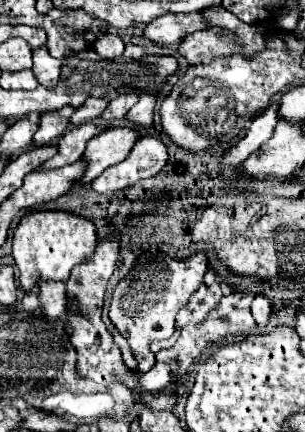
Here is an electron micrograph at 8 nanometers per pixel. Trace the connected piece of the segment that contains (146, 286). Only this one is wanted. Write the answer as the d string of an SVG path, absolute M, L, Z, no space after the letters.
M147 250L143 252L143 258L139 258L133 264L129 274L115 286L109 306L109 318L113 326L121 332L121 336L127 338L135 354L137 376L149 372L155 366L155 354L149 350L151 340L165 340L173 336L175 316L181 308L189 304L189 298L193 292L197 292L205 272L207 272L207 252L199 250L189 258L175 260L163 252Z

